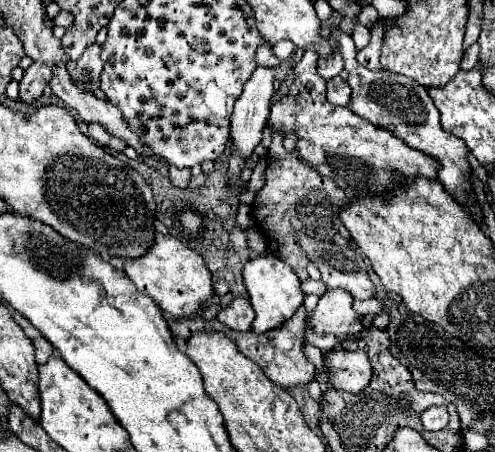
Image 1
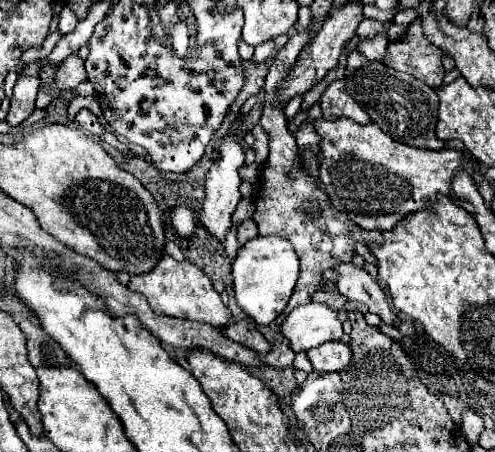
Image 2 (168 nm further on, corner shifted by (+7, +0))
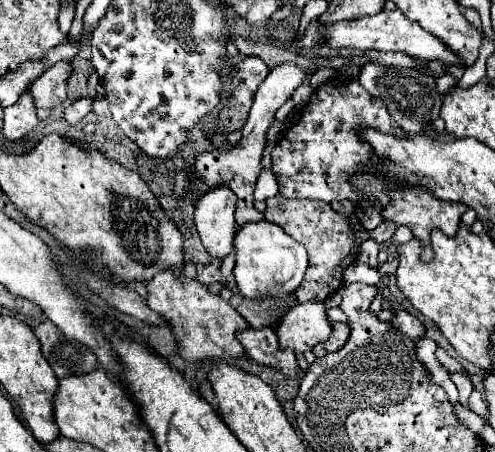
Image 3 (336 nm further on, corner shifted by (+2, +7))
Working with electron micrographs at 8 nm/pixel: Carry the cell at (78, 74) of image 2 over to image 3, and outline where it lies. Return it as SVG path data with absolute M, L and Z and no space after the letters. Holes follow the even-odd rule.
M60 61L50 69L46 69L46 73L42 73L38 81L30 85L30 93L34 95L34 105L42 109L52 109L62 105L66 101L70 71L72 69L66 61Z

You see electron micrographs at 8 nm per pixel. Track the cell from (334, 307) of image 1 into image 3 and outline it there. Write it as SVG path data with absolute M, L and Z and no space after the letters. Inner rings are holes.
M308 301L308 303L300 303L294 305L280 321L276 335L278 335L278 343L282 349L292 349L294 353L304 353L314 349L318 343L324 343L330 335L332 335L332 321L328 317L328 307L322 301Z

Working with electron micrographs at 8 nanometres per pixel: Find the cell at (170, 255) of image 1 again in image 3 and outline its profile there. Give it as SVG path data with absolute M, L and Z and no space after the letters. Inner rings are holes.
M166 269L160 271L156 277L146 281L148 291L148 307L162 313L174 329L174 335L180 345L180 355L190 361L202 361L202 359L232 359L242 357L244 349L236 339L236 331L246 329L248 323L244 317L220 295L214 295L208 291L208 285L200 283L198 279L186 279L184 275L174 275L174 271Z

